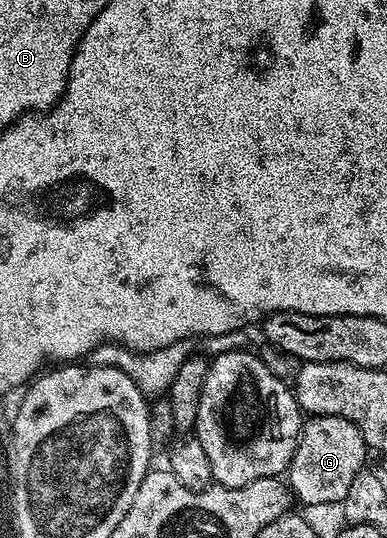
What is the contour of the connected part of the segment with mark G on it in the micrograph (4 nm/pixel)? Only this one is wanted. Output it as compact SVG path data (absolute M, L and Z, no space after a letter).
M318 415L309 418L300 428L300 440L288 466L286 482L303 506L343 503L354 477L366 465L367 455L370 455L369 448L365 447L362 433L358 433L354 424L342 417Z

